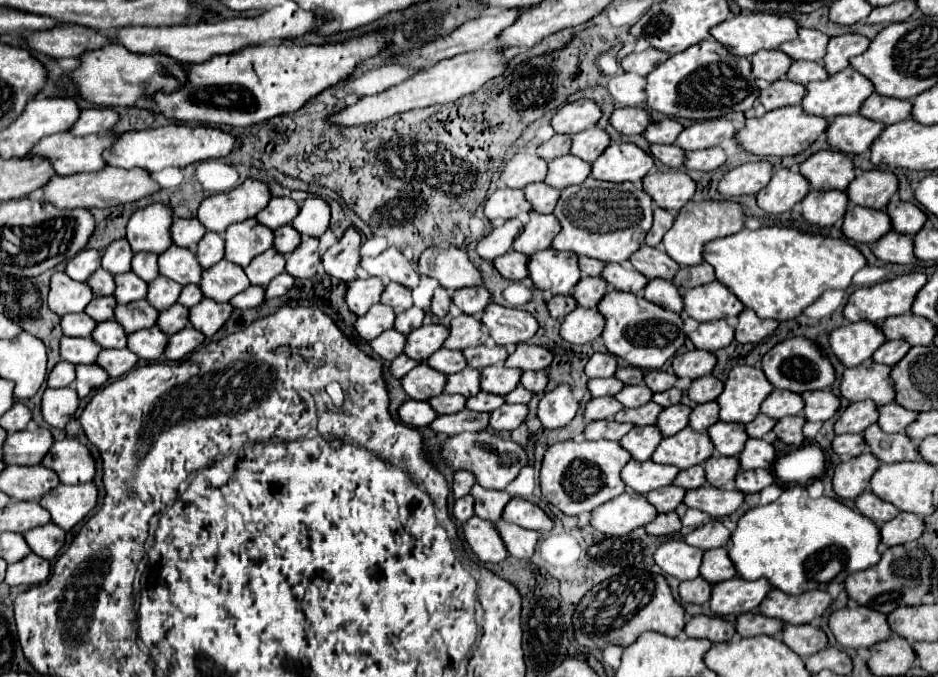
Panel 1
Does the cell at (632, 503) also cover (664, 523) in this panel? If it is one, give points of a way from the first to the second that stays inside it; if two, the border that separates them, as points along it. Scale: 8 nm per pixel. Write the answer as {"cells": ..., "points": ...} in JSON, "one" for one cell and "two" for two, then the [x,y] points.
{"cells":"two","points":[[643,527],[649,524],[649,522],[653,522],[653,520],[658,516],[658,514]]}

